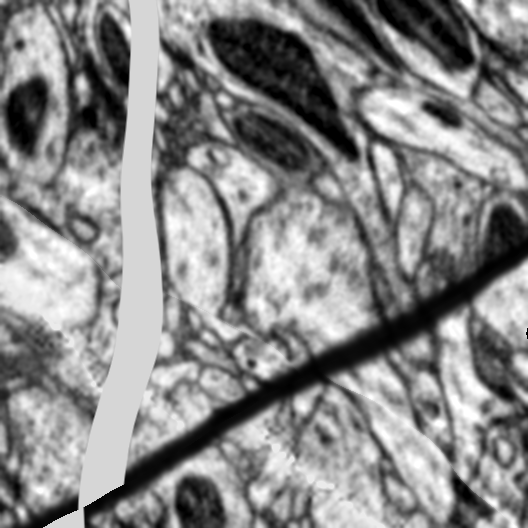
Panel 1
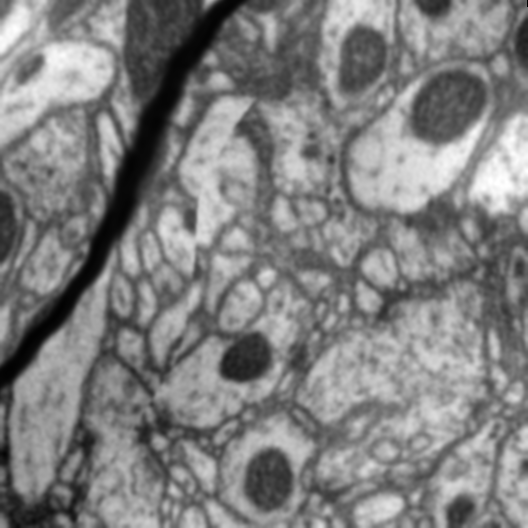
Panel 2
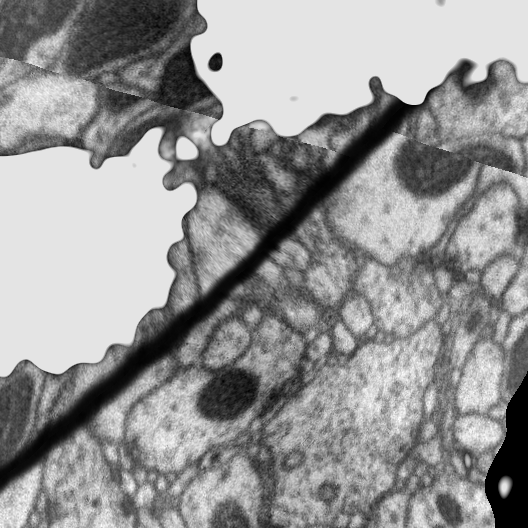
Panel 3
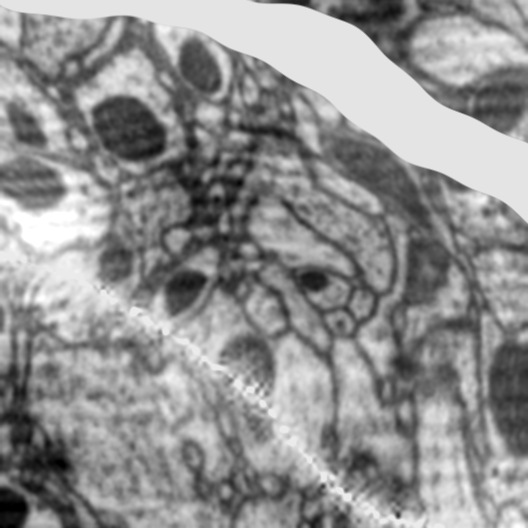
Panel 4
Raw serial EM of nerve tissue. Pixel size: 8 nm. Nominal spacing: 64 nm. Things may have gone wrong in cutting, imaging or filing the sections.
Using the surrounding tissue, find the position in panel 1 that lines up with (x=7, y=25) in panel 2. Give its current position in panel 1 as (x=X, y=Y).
(x=445, y=75)

